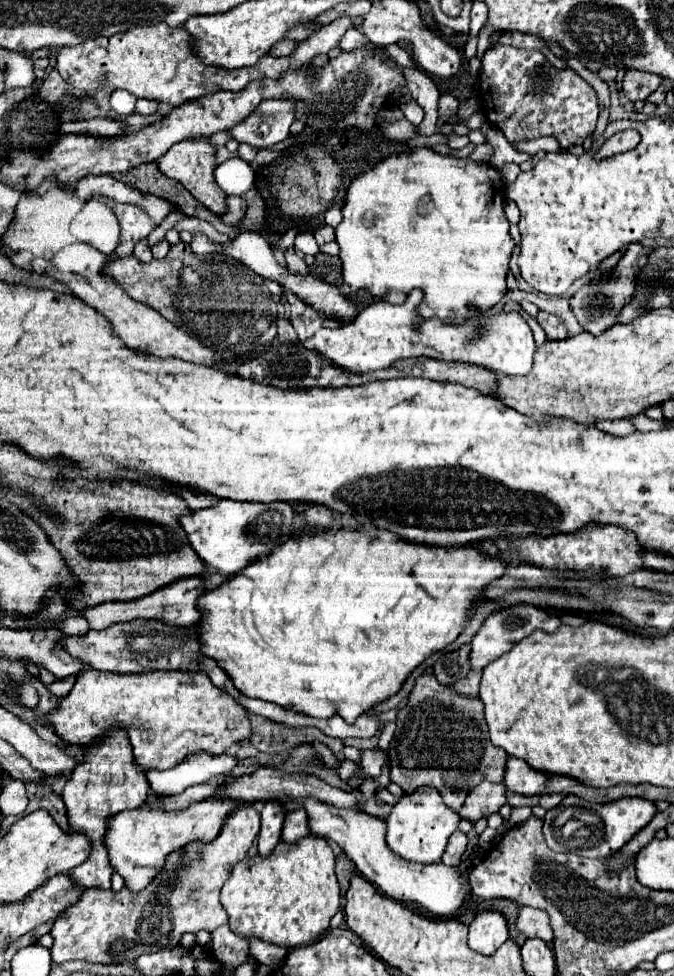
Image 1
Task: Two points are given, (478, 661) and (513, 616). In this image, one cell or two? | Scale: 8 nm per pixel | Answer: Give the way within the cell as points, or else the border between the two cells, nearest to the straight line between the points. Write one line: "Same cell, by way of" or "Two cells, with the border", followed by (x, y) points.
Same cell, by way of (493, 644)

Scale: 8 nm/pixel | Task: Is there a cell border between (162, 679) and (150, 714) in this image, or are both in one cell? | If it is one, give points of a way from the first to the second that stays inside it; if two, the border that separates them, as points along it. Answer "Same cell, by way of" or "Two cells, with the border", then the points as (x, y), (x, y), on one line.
Same cell, by way of (144, 709)

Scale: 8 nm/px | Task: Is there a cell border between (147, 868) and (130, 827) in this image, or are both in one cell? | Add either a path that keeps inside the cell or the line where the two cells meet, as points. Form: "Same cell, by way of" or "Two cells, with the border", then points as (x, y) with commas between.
Same cell, by way of (134, 874), (120, 863)

